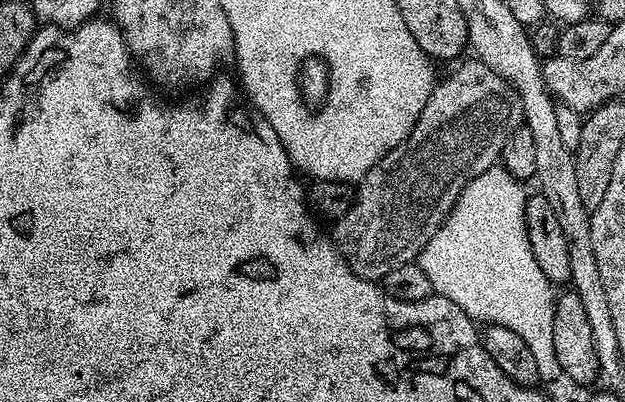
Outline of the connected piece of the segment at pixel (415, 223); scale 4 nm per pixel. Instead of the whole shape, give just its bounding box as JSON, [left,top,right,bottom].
[333,59,524,283]

